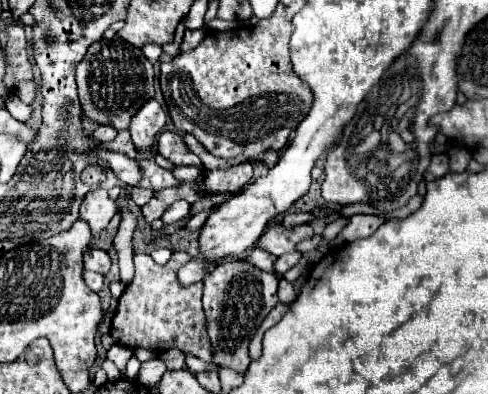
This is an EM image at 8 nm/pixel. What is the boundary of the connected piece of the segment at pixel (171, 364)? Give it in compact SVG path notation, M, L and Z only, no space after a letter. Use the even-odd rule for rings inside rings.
M176 348L162 352L160 358L166 362L168 370L182 370L182 368L186 366L186 356L184 356L184 352L180 352L180 350L176 350Z

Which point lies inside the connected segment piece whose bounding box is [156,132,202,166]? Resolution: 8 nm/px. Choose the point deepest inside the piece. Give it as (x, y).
(170, 145)

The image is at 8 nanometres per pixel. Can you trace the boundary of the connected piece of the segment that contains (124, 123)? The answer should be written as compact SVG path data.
M104 38L92 44L78 64L76 82L84 116L116 130L128 130L134 114L154 98L154 68L150 60L140 48L134 48L120 38Z

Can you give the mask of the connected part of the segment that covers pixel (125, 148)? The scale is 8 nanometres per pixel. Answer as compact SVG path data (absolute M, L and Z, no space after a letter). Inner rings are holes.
M118 132L118 136L112 142L104 142L106 148L114 150L114 152L124 152L128 156L138 156L132 140L130 140L130 132Z

